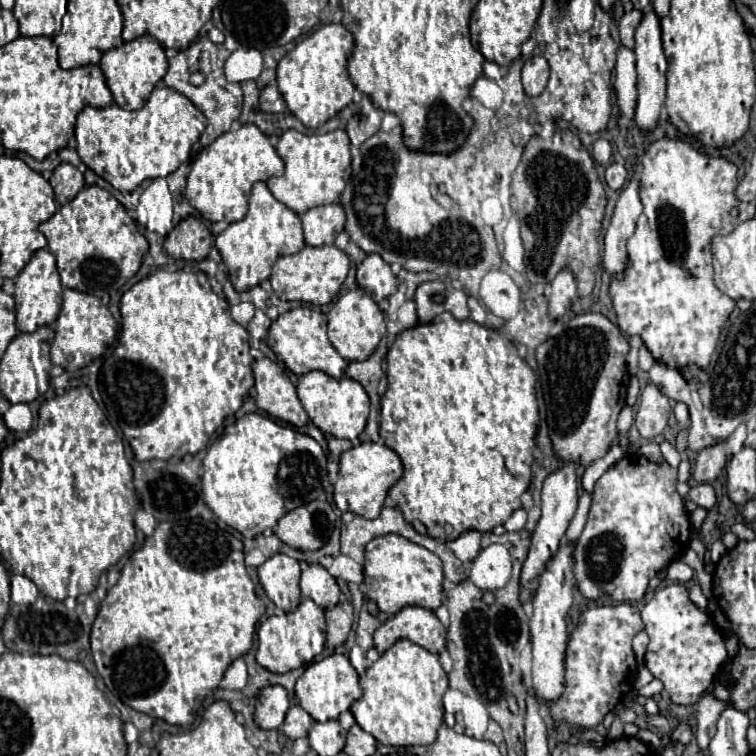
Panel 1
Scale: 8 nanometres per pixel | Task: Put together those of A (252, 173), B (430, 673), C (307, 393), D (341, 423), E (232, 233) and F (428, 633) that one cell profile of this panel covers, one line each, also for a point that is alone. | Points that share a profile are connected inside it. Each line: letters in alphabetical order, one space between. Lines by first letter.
A
B
C D
E
F

